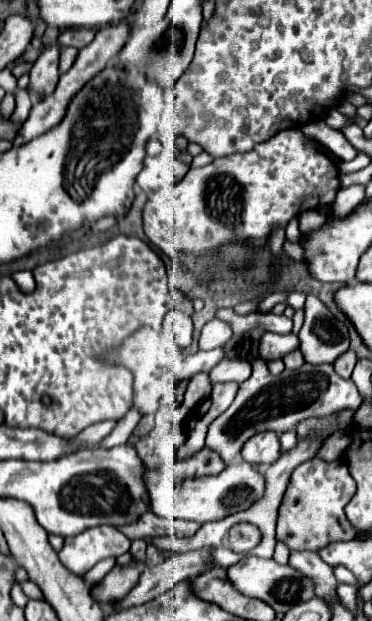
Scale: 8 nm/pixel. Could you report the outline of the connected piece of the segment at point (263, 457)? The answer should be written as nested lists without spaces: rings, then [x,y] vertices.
[[[257,433],[257,437],[251,437],[245,441],[241,455],[251,465],[271,465],[281,455],[281,445],[277,433]]]

